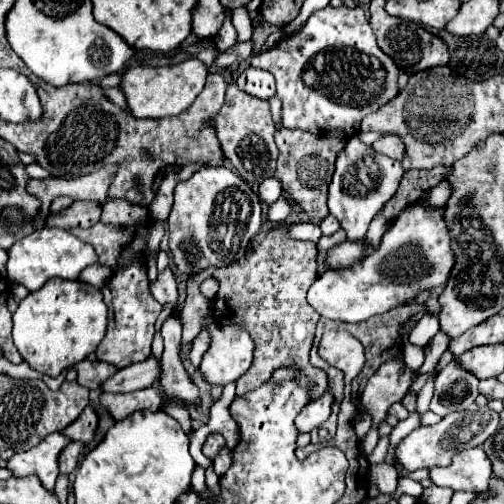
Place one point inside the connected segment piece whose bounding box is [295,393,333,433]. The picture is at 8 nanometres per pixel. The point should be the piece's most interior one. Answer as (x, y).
(316, 413)

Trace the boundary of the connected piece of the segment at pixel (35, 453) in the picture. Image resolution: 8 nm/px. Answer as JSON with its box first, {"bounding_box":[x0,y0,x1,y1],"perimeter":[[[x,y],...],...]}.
{"bounding_box":[7,433,69,491],"perimeter":[[[51,433],[49,437],[45,437],[45,441],[41,441],[37,447],[17,453],[7,461],[7,469],[15,475],[15,477],[27,477],[27,475],[37,475],[41,485],[51,491],[55,487],[55,479],[57,479],[57,457],[61,453],[61,449],[69,443],[69,439],[65,439],[63,433]]]}

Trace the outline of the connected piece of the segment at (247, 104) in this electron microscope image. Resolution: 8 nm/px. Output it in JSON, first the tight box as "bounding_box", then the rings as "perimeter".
{"bounding_box":[213,83,279,185],"perimeter":[[[231,83],[225,93],[225,105],[223,105],[221,113],[215,117],[213,125],[217,129],[217,139],[221,143],[225,159],[235,167],[235,171],[245,181],[249,181],[249,185],[251,185],[251,181],[261,181],[261,179],[273,177],[279,153],[277,153],[275,139],[273,139],[275,123],[271,119],[269,101],[251,97],[251,95],[243,93],[235,83]]]}

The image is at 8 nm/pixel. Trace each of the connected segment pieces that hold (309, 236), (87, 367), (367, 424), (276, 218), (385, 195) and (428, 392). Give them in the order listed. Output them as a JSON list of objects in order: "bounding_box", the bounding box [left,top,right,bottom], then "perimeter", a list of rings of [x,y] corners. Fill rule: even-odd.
[{"bounding_box":[289,223,321,245],"perimeter":[[[297,223],[297,225],[289,227],[289,235],[293,239],[307,239],[307,241],[313,241],[317,245],[321,239],[321,229],[315,223]]]},{"bounding_box":[75,359,117,389],"perimeter":[[[89,359],[81,361],[75,367],[79,367],[79,385],[87,389],[97,389],[105,379],[109,379],[117,371],[115,365],[109,365],[105,361],[89,361]]]},{"bounding_box":[355,415,371,441],"perimeter":[[[359,415],[357,421],[355,421],[355,433],[357,433],[359,441],[363,441],[367,437],[369,429],[371,429],[371,417],[369,415]]]},{"bounding_box":[267,197,291,223],"perimeter":[[[279,197],[273,205],[269,205],[269,209],[267,209],[267,221],[279,223],[279,221],[287,219],[289,211],[291,211],[291,203],[285,197]]]},{"bounding_box":[329,137,405,241],"perimeter":[[[349,137],[345,141],[345,149],[337,155],[337,169],[335,169],[333,181],[329,185],[329,211],[333,217],[339,219],[349,241],[365,241],[365,233],[367,233],[371,219],[395,195],[403,173],[405,173],[405,169],[401,169],[401,161],[375,153],[371,145],[365,145],[357,137]],[[369,177],[373,181],[363,183]]]},{"bounding_box":[417,373,437,415],"perimeter":[[[433,373],[433,375],[427,377],[425,385],[421,387],[421,391],[419,391],[419,395],[417,395],[417,409],[419,409],[421,415],[429,409],[429,401],[431,401],[431,397],[433,397],[433,379],[435,379],[435,375],[437,375],[437,373]]]}]

